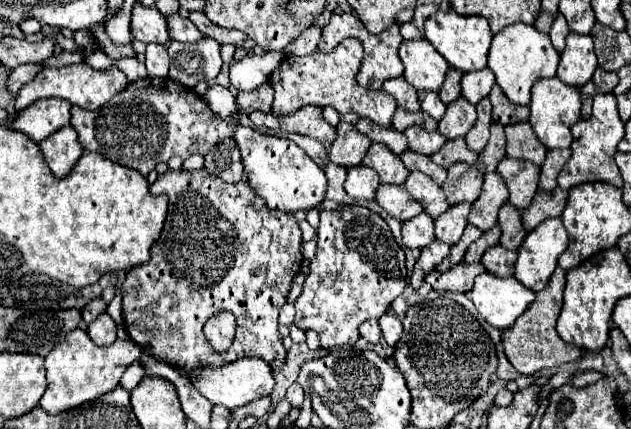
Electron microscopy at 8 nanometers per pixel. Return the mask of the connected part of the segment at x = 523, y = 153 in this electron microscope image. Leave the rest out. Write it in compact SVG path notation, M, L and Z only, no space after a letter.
M528 121L514 123L506 127L506 153L512 159L524 159L532 161L534 165L542 165L546 159L546 147L538 141L536 133L532 131L532 125Z

